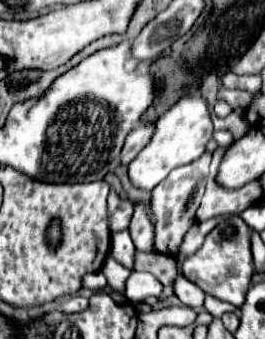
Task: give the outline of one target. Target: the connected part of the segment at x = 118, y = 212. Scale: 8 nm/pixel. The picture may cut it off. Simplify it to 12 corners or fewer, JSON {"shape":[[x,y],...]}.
{"shape":[[110,191],[108,213],[110,225],[128,229],[132,203]]}

